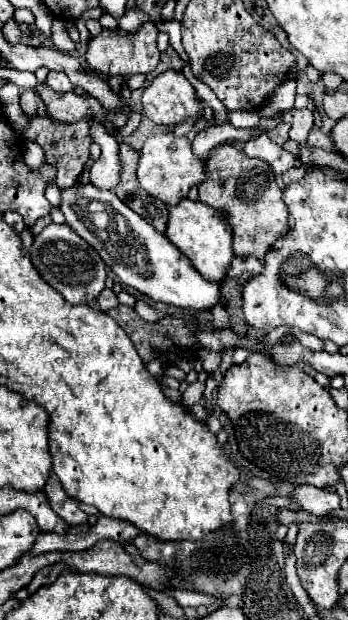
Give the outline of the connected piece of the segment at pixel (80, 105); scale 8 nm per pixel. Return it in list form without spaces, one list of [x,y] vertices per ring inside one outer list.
[[[47,84],[37,88],[39,96],[47,106],[47,114],[59,122],[77,122],[87,114],[95,118],[101,116],[101,102],[89,94],[75,94],[75,92],[55,92]]]

